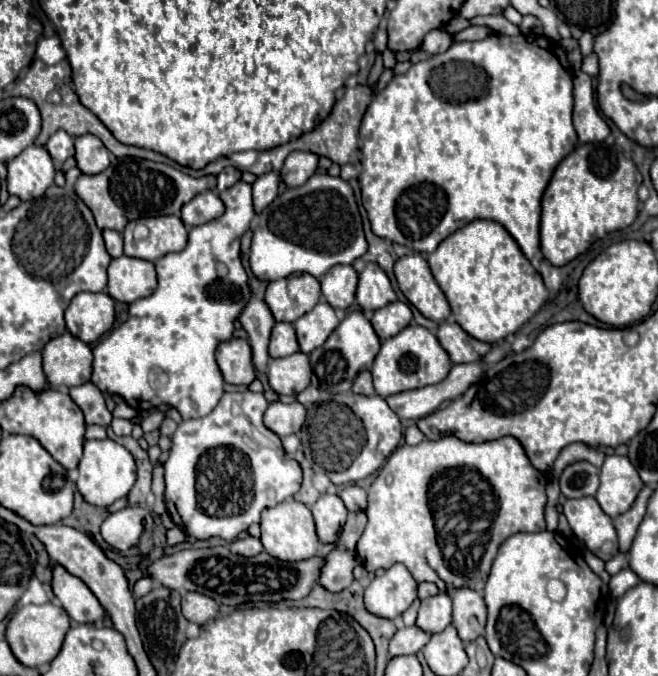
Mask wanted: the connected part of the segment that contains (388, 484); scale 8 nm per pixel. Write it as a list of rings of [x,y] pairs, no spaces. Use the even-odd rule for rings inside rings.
[[[449,434],[439,440],[423,440],[417,446],[403,444],[387,458],[383,468],[379,470],[379,476],[375,478],[375,482],[367,492],[369,522],[363,530],[363,536],[359,538],[357,556],[361,558],[361,564],[367,568],[367,572],[375,572],[377,568],[389,568],[393,564],[405,564],[417,582],[425,582],[425,580],[433,582],[433,572],[435,572],[447,584],[447,588],[455,586],[455,588],[471,588],[481,592],[503,540],[507,540],[511,534],[517,534],[517,532],[545,530],[545,508],[547,508],[545,486],[547,486],[547,476],[537,468],[533,468],[523,446],[513,436],[505,436],[485,444],[467,444],[467,442],[461,442],[457,436]],[[429,498],[461,498],[459,502],[465,502],[467,514],[471,514],[471,524],[479,524],[477,526],[481,530],[479,538],[469,546],[469,564],[455,562],[451,568],[445,562],[443,552],[437,544],[437,530],[431,516]]]

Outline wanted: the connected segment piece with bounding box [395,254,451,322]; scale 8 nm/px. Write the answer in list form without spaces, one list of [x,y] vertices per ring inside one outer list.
[[[407,254],[395,262],[395,278],[405,298],[429,320],[443,322],[451,316],[451,306],[437,286],[427,260],[421,254]]]

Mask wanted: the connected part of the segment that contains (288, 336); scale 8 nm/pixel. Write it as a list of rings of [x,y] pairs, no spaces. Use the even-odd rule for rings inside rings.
[[[277,322],[271,332],[271,342],[269,342],[269,356],[271,358],[281,358],[281,356],[291,356],[299,350],[297,338],[293,324]]]

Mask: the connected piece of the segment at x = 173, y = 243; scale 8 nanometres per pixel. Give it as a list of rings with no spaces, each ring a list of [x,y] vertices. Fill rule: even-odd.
[[[155,216],[139,220],[149,228],[149,236],[145,240],[133,238],[133,222],[127,224],[123,232],[125,254],[131,258],[141,258],[155,262],[157,258],[169,252],[181,252],[187,244],[187,228],[177,216]]]

